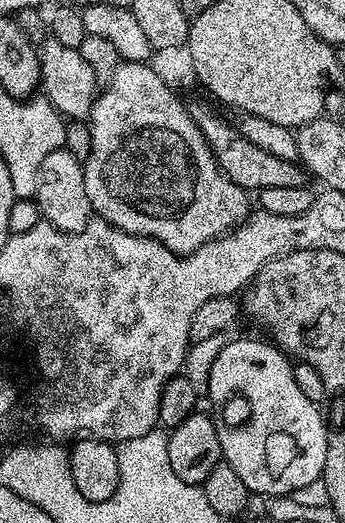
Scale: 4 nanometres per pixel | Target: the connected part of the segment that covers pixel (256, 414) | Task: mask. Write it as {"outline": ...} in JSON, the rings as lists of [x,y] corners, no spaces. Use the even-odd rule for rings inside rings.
{"outline":[[[230,339],[228,343],[226,343],[225,349],[214,359],[213,365],[210,368],[207,396],[208,399],[213,399],[215,403],[221,404],[218,406],[217,412],[215,411],[215,416],[217,419],[217,433],[219,434],[219,442],[221,443],[221,455],[224,463],[233,467],[235,474],[239,474],[239,478],[243,478],[243,486],[247,486],[250,493],[257,495],[258,492],[261,498],[269,496],[288,496],[301,486],[305,486],[309,482],[315,482],[316,479],[322,478],[325,471],[325,459],[327,458],[327,420],[323,415],[322,409],[318,407],[318,405],[312,404],[312,402],[300,392],[299,386],[295,386],[293,364],[290,363],[286,353],[282,352],[280,348],[269,342],[264,344],[261,340]],[[237,396],[242,396],[242,398],[245,399],[246,406],[249,407],[249,421],[247,421],[242,428],[237,428]]]}

